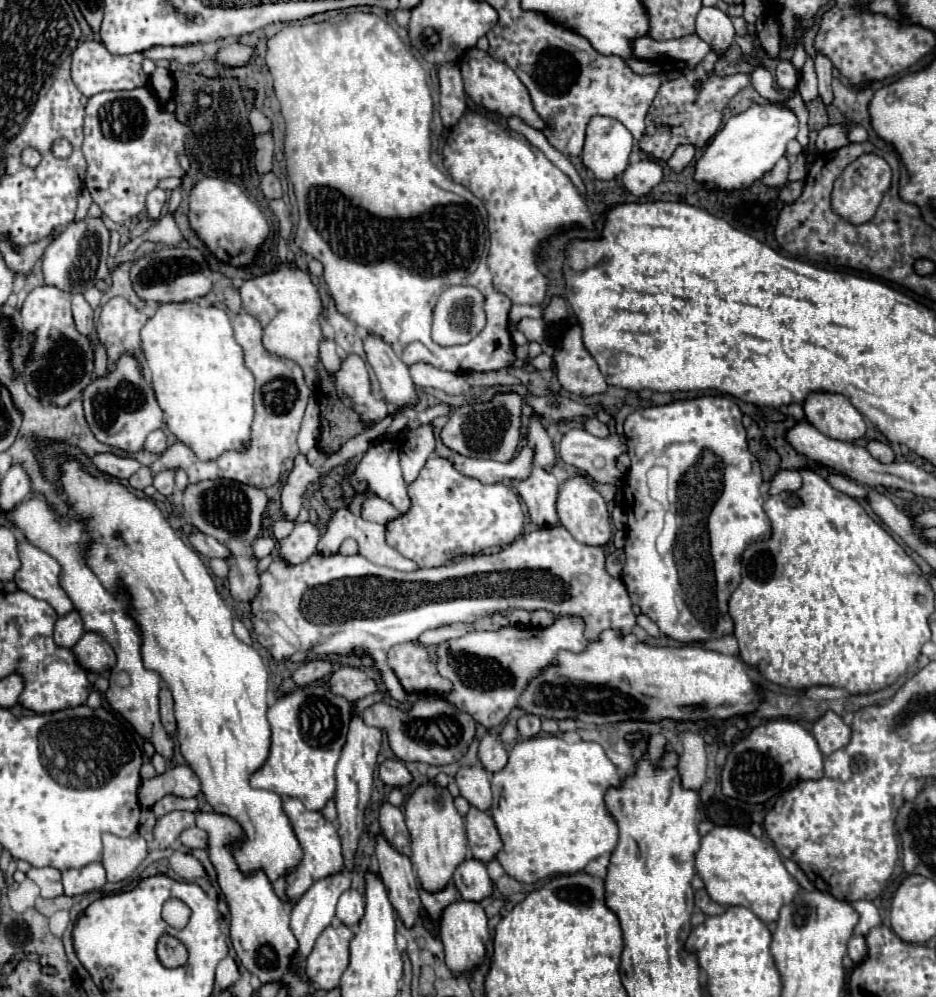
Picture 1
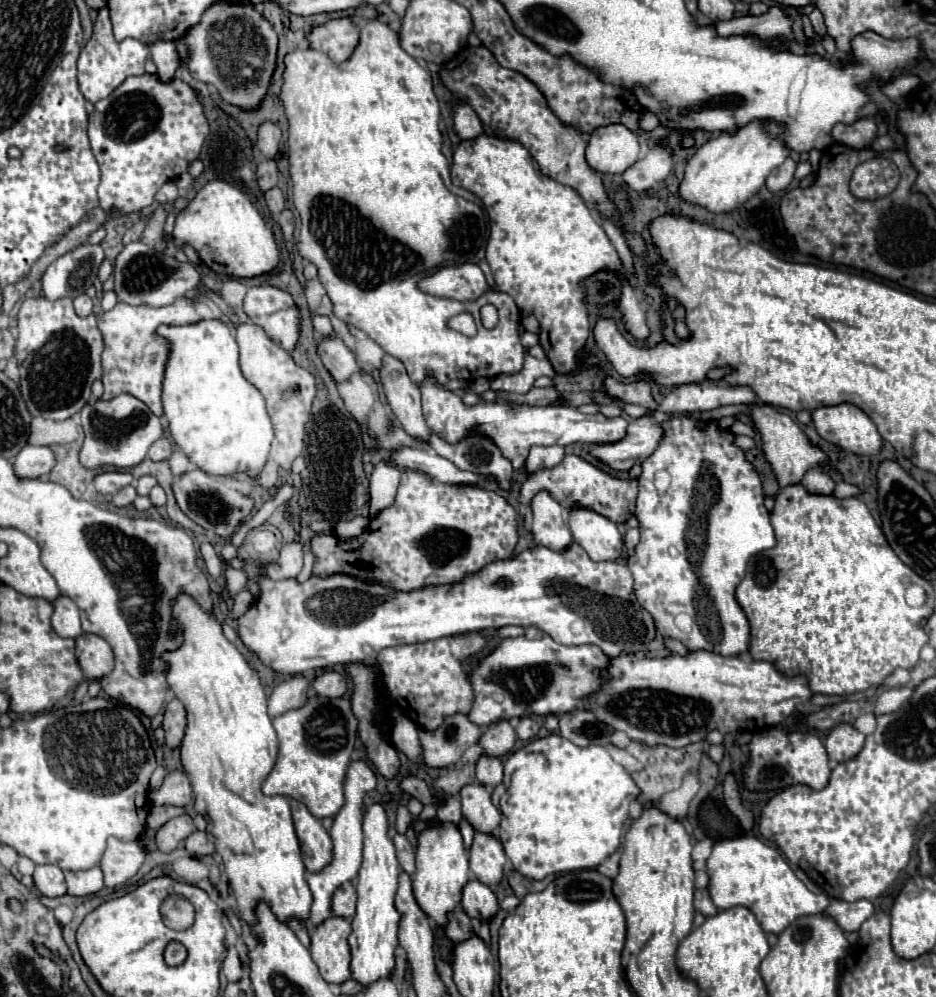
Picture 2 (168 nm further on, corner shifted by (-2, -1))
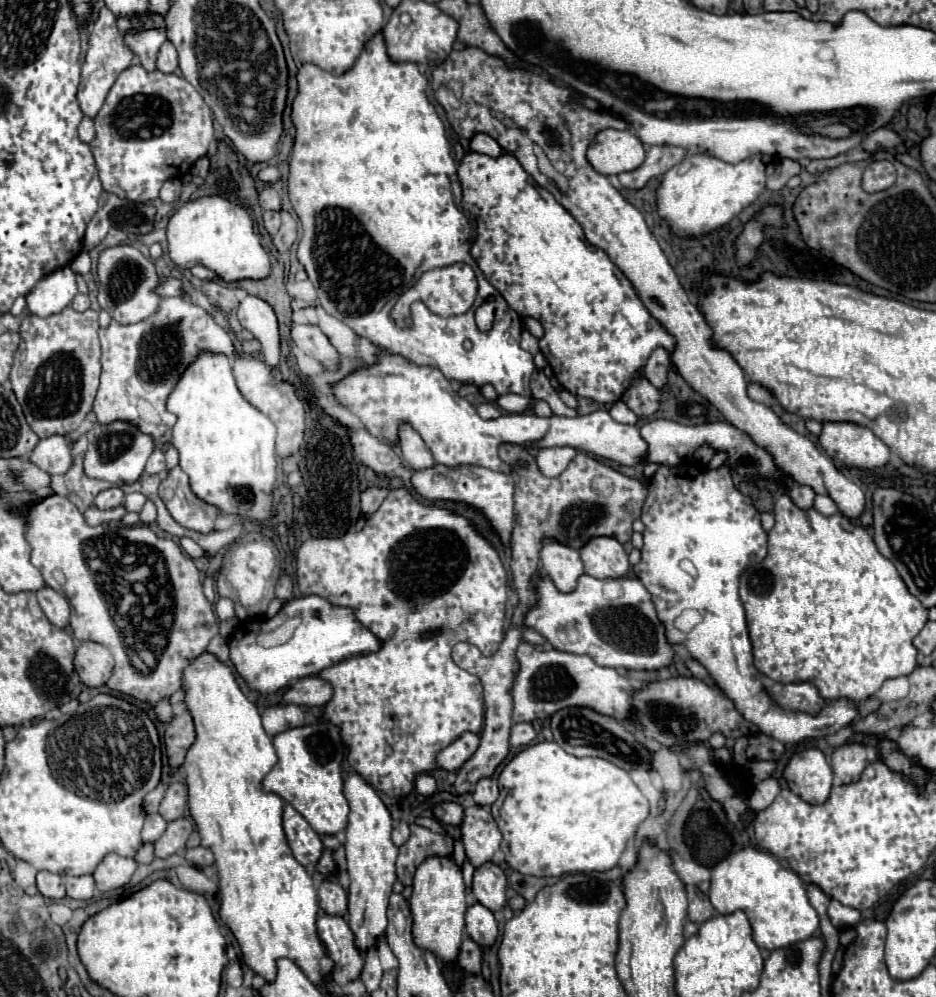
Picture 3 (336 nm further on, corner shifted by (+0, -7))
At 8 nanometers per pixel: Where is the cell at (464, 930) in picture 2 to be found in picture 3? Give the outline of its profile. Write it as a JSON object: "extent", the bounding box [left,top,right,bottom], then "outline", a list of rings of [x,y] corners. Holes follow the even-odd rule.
{"extent":[458,938,482,976],"outline":[[[464,938],[462,948],[460,948],[460,956],[458,956],[458,964],[460,968],[464,968],[466,972],[478,976],[480,968],[482,968],[482,954],[480,948],[474,944],[474,940]]]}

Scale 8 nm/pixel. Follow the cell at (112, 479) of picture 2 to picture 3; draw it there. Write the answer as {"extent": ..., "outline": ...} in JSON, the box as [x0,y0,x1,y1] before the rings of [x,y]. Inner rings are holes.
{"extent":[96,488,124,510],"outline":[[[110,488],[110,490],[104,490],[96,496],[96,508],[100,510],[110,510],[110,508],[116,508],[116,506],[122,506],[124,502],[124,492],[120,488]]]}

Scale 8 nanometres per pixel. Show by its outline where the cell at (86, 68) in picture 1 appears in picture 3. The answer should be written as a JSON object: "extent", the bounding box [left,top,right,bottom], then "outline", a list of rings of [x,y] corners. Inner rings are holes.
{"extent":[78,6,132,118],"outline":[[[104,6],[98,14],[98,20],[92,26],[92,34],[90,34],[90,48],[86,54],[86,60],[82,64],[82,78],[80,78],[80,90],[78,90],[78,102],[80,102],[80,110],[84,112],[84,116],[96,118],[98,110],[102,108],[108,90],[112,88],[112,84],[116,82],[118,74],[130,66],[132,62],[132,50],[124,44],[122,34],[116,26],[116,16]]]}

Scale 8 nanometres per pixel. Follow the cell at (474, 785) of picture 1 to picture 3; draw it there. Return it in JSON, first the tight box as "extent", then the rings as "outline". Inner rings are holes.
{"extent":[460,806,502,866],"outline":[[[470,806],[464,810],[464,822],[460,826],[466,858],[472,866],[492,862],[494,852],[500,848],[502,834],[490,814],[488,806]]]}

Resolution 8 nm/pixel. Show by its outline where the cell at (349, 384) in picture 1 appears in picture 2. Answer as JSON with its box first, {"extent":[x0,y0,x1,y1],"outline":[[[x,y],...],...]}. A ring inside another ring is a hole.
{"extent":[318,336,362,384],"outline":[[[336,336],[322,340],[318,344],[318,354],[338,384],[348,382],[354,374],[362,372],[362,368],[356,362],[354,352]]]}

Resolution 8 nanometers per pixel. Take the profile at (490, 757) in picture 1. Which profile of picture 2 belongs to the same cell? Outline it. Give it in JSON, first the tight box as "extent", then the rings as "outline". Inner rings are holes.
{"extent":[476,754,502,788],"outline":[[[482,754],[476,762],[476,778],[486,788],[494,788],[502,782],[502,760]]]}

